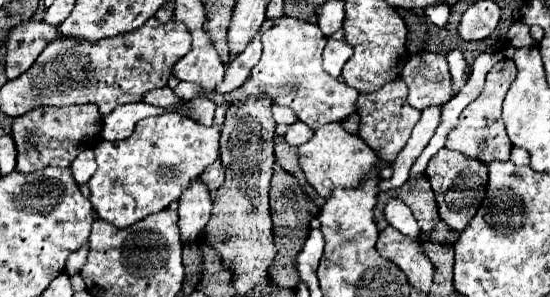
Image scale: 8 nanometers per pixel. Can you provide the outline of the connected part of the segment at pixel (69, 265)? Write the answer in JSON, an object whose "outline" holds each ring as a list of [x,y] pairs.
{"outline":[[[88,241],[83,244],[80,250],[76,250],[76,252],[72,252],[70,256],[68,256],[68,260],[66,260],[66,274],[68,276],[74,276],[74,274],[78,274],[80,270],[82,270],[82,266],[86,264],[86,252],[89,250]]]}

